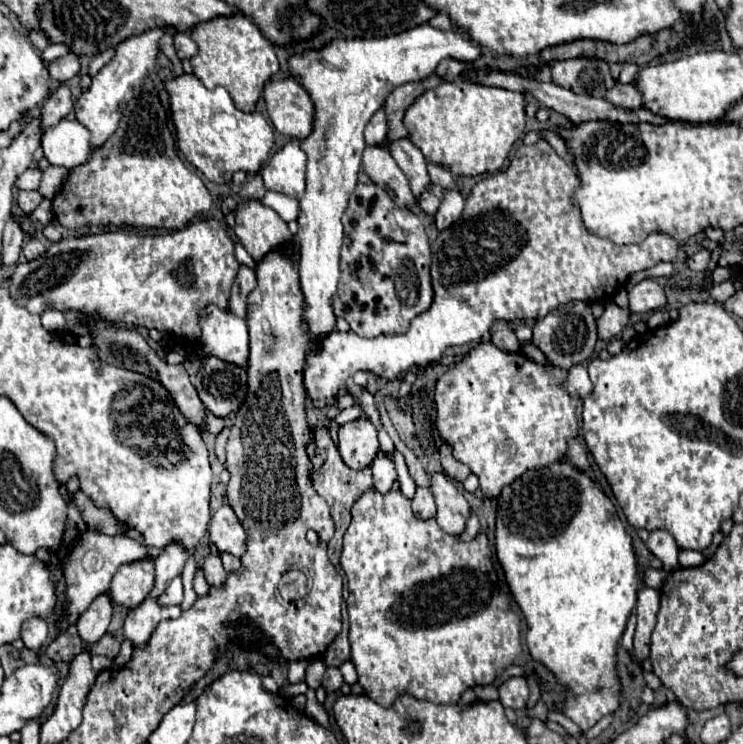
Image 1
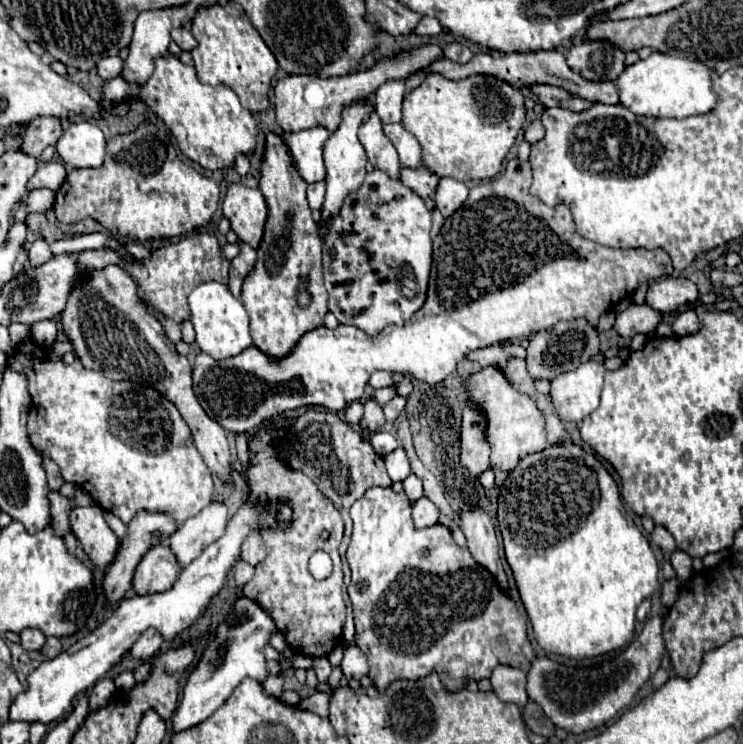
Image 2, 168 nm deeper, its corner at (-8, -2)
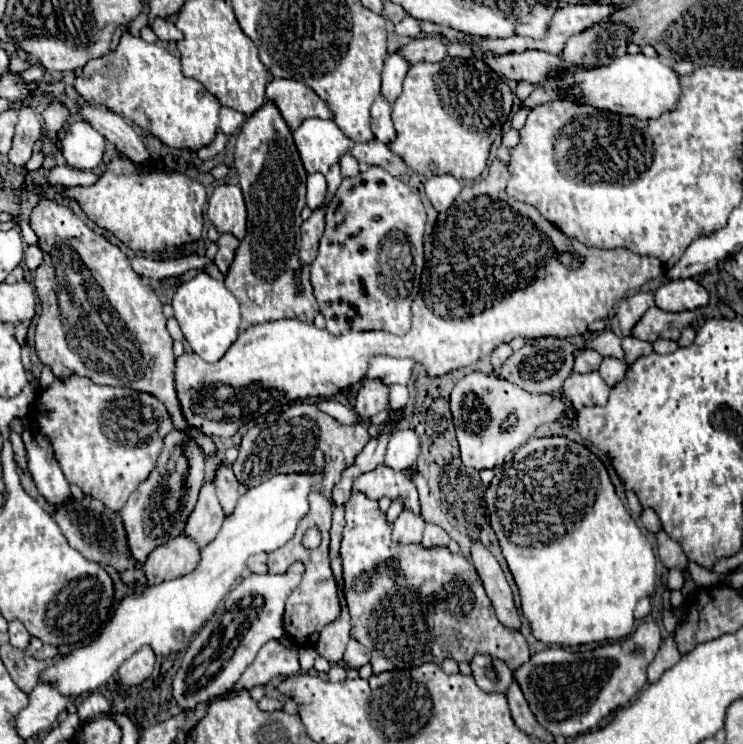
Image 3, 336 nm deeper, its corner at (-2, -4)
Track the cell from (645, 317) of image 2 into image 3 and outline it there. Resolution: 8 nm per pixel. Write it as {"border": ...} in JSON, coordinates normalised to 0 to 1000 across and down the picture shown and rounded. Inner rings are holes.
{"border":[[[873,414],[863,430],[852,438],[849,452],[868,457],[868,460],[882,460],[884,454],[900,454],[911,457],[917,444],[927,438],[935,427],[935,419],[922,417],[922,419],[892,419],[887,414]]]}

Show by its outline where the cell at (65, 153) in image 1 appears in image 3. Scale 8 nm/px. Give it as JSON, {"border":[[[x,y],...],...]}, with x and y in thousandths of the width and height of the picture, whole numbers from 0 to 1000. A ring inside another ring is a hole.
{"border":[[[96,164],[82,185],[82,207],[96,226],[125,228],[136,220],[141,185],[117,164]]]}

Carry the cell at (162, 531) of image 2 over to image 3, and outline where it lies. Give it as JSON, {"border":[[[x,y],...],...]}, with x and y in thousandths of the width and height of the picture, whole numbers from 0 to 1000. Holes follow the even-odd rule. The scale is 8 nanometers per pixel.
{"border":[[[233,578],[222,586],[222,599],[214,610],[214,621],[203,640],[174,667],[163,685],[163,699],[171,715],[171,731],[179,753],[192,758],[198,747],[225,726],[246,718],[249,702],[265,675],[265,664],[273,653],[276,616],[271,602],[244,578]]]}

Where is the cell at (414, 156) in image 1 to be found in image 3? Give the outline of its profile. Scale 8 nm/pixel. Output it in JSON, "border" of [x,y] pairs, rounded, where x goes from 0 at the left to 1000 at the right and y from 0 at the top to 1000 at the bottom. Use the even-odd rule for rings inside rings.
{"border":[[[507,129],[507,134],[499,142],[499,175],[505,185],[515,194],[526,194],[534,183],[526,164],[526,142],[515,129]]]}

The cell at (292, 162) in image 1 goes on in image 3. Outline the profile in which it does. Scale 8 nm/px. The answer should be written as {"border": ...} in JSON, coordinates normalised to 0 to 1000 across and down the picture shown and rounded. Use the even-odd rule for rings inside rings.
{"border":[[[413,159],[394,177],[394,188],[413,234],[440,234],[456,210],[475,196],[448,161],[432,159]]]}

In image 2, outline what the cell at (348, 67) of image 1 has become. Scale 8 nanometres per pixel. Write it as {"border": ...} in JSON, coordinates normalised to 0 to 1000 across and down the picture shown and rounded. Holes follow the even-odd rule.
{"border":[[[483,134],[475,137],[470,145],[462,148],[462,161],[456,167],[456,172],[445,180],[445,185],[440,188],[440,196],[435,196],[435,210],[437,210],[437,226],[440,226],[440,261],[437,261],[437,272],[432,280],[432,288],[437,293],[448,293],[451,282],[456,282],[456,277],[462,277],[462,266],[472,258],[480,255],[491,239],[491,220],[494,220],[494,210],[491,202],[480,185],[480,175],[483,169],[494,161],[494,153],[502,151],[499,134]]]}

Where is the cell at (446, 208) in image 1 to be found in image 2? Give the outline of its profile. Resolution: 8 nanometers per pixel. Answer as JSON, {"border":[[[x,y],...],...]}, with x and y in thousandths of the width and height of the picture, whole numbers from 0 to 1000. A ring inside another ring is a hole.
{"border":[[[594,239],[585,255],[585,277],[602,293],[629,269],[629,261],[631,261],[631,253],[620,242]]]}

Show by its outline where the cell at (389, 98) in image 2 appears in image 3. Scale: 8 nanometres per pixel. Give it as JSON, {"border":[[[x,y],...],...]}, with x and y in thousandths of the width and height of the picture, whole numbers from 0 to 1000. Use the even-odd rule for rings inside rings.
{"border":[[[529,70],[518,78],[518,91],[515,91],[515,102],[513,102],[513,129],[518,129],[526,140],[540,126],[540,113],[545,108],[548,94],[550,94],[548,81],[542,81],[542,75],[537,75],[534,70]]]}

